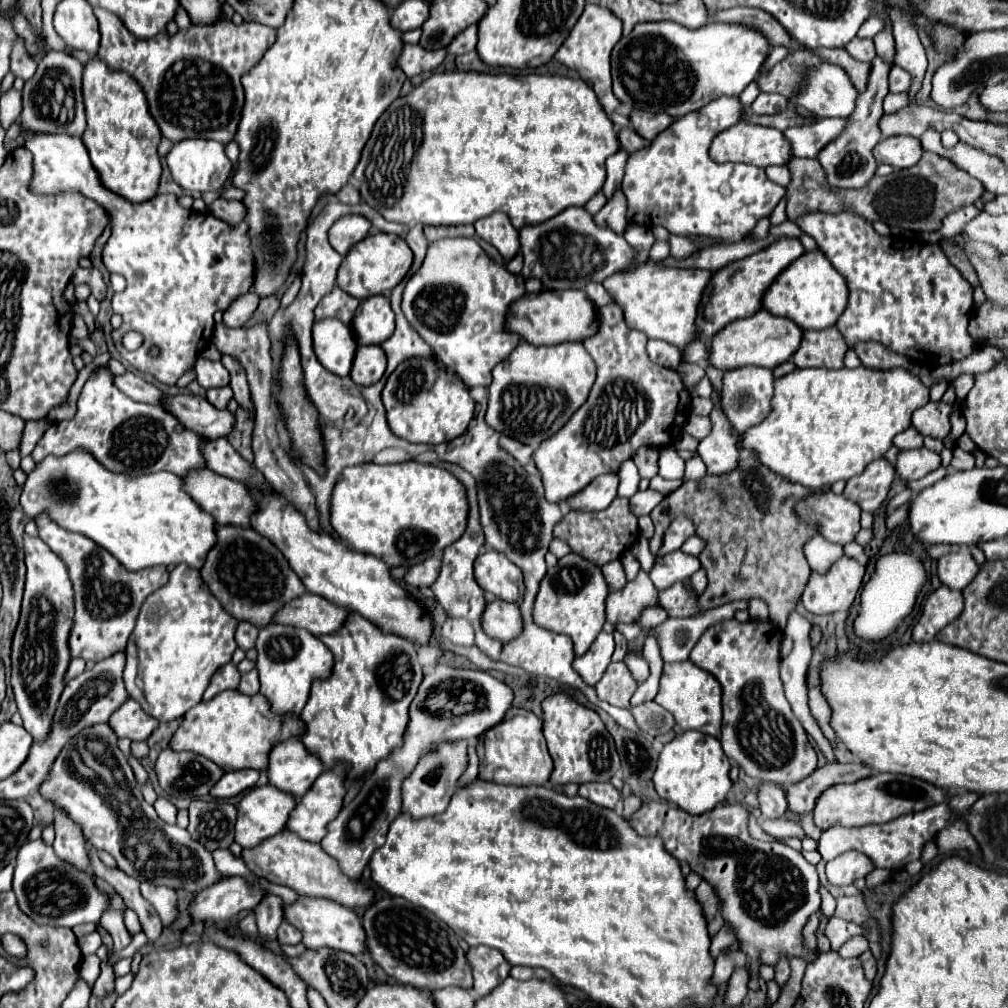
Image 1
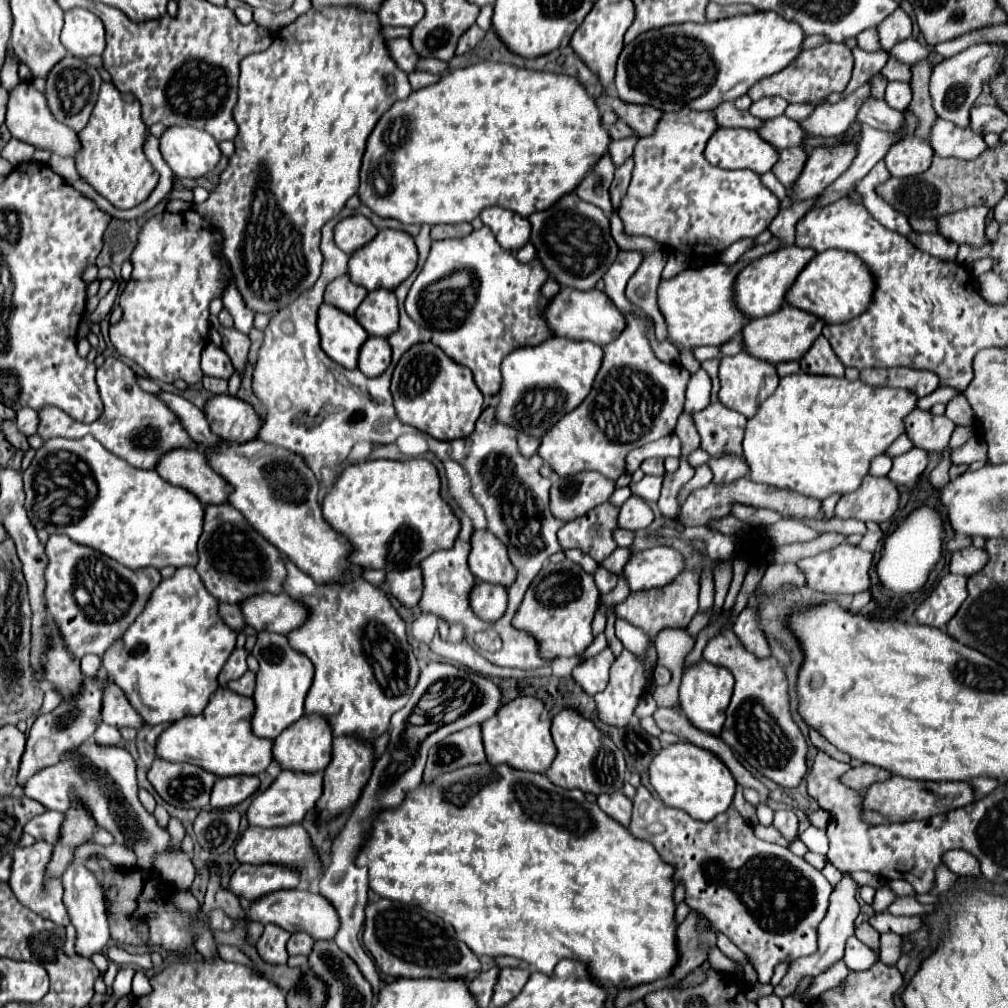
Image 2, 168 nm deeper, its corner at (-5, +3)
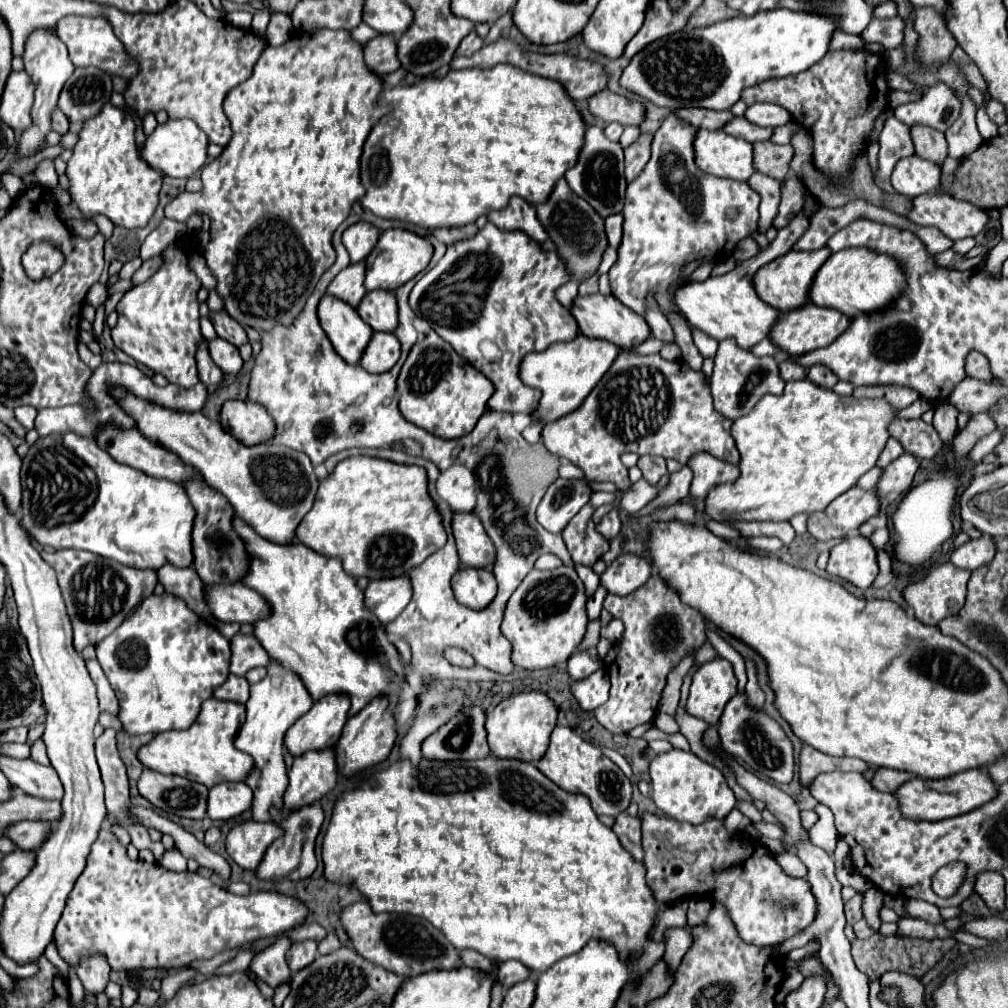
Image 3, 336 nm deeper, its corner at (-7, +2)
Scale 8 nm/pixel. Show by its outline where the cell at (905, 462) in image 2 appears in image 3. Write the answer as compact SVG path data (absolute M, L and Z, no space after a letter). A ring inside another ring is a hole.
M904 452L900 458L896 458L890 466L884 468L878 484L876 484L876 494L880 498L884 498L886 494L890 492L898 492L898 494L904 494L910 486L912 486L912 478L918 470L918 460Z

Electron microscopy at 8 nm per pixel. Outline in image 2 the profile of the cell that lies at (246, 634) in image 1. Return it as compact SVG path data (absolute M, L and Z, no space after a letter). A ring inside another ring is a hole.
M220 603L220 615L228 623L228 627L232 627L236 633L244 633L246 621L242 619L242 611L238 611L238 605Z

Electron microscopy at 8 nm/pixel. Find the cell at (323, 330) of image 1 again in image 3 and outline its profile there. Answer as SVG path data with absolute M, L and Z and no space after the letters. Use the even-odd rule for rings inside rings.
M322 296L318 304L318 318L326 330L334 350L348 362L356 364L364 354L374 330L366 324L356 308L344 304L336 296Z

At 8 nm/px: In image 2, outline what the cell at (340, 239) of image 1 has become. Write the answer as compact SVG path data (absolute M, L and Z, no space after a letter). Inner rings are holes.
M356 213L356 215L350 215L350 217L342 219L336 225L334 239L336 239L336 245L346 255L352 255L354 249L358 249L358 247L366 245L368 241L372 241L376 237L376 233L378 233L378 229L370 223L370 219Z

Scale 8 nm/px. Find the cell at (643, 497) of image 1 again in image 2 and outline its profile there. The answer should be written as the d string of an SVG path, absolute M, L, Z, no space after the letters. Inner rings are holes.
M632 495L622 507L618 515L618 525L630 531L646 531L654 521L652 507L638 495Z

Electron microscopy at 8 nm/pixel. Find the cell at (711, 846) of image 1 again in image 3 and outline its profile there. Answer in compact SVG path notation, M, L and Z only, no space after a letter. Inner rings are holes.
M654 814L642 816L642 848L646 852L644 866L646 866L646 882L654 892L658 904L668 904L678 898L688 896L704 896L710 894L716 902L722 902L728 908L732 922L736 924L738 934L742 940L756 944L756 946L774 946L782 944L784 940L792 938L794 934L802 932L808 924L814 922L816 916L816 898L810 892L810 884L802 878L790 878L782 872L776 864L772 854L764 846L756 846L756 850L744 838L732 838L722 820L710 820L704 824L688 824L678 822L672 818L658 818Z

